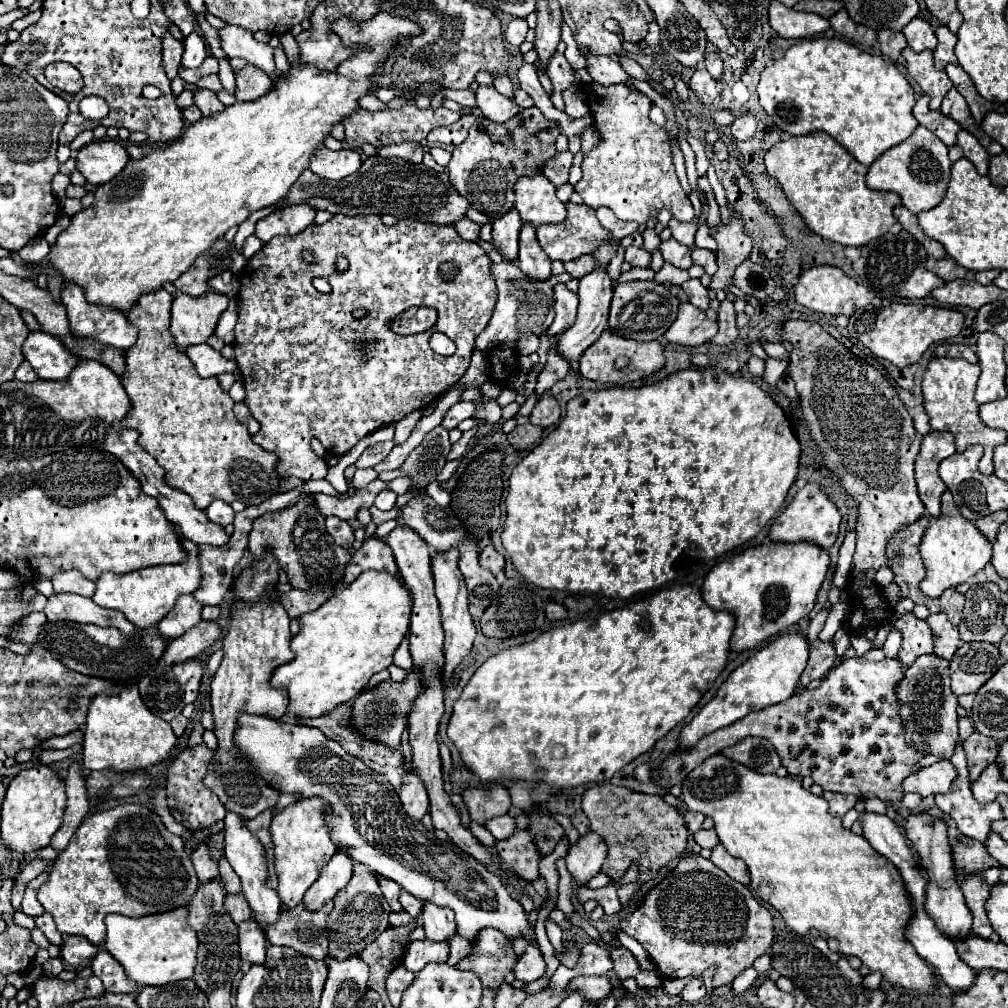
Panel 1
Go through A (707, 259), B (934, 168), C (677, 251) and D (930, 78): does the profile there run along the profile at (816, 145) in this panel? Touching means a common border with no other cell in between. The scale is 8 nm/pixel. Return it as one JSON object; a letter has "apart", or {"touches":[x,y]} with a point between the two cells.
{"A":"apart","B":{"touches":[880,190]},"C":"apart","D":"apart"}

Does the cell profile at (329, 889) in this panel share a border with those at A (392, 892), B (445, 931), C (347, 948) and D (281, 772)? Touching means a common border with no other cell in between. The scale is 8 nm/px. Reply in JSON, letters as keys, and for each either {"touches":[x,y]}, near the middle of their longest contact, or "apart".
{"A":"apart","B":"apart","C":{"touches":[346,883]},"D":{"touches":[346,854]}}

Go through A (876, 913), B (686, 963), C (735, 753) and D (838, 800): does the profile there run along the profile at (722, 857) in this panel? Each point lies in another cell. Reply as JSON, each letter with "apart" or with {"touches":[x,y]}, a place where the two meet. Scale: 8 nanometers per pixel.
{"A":{"touches":[739,859]},"B":{"touches":[727,874]},"C":"apart","D":"apart"}

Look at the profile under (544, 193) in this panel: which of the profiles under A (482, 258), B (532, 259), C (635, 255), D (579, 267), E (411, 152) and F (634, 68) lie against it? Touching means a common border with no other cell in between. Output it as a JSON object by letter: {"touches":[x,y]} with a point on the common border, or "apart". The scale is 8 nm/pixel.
{"A":"apart","B":{"touches":[531,224]},"C":"apart","D":"apart","E":"apart","F":"apart"}

